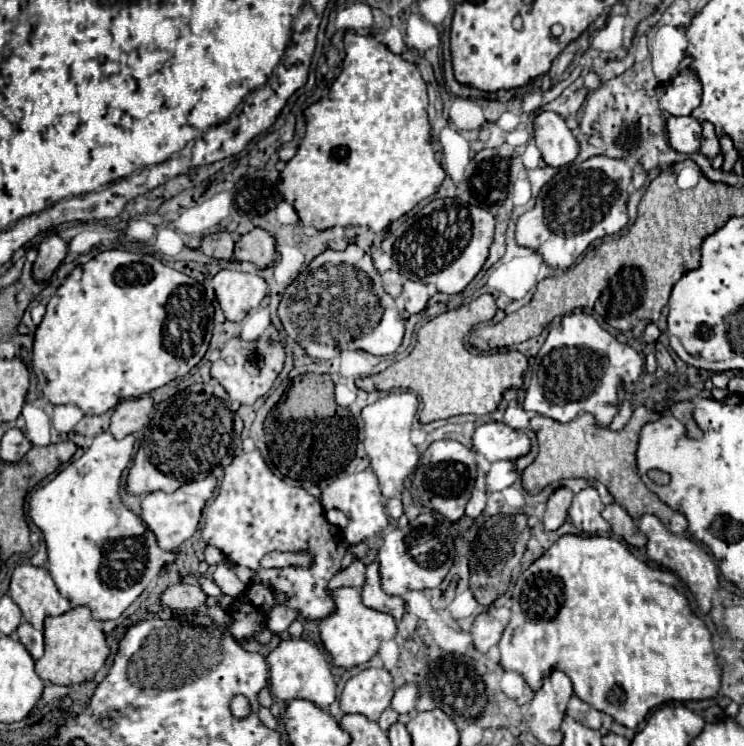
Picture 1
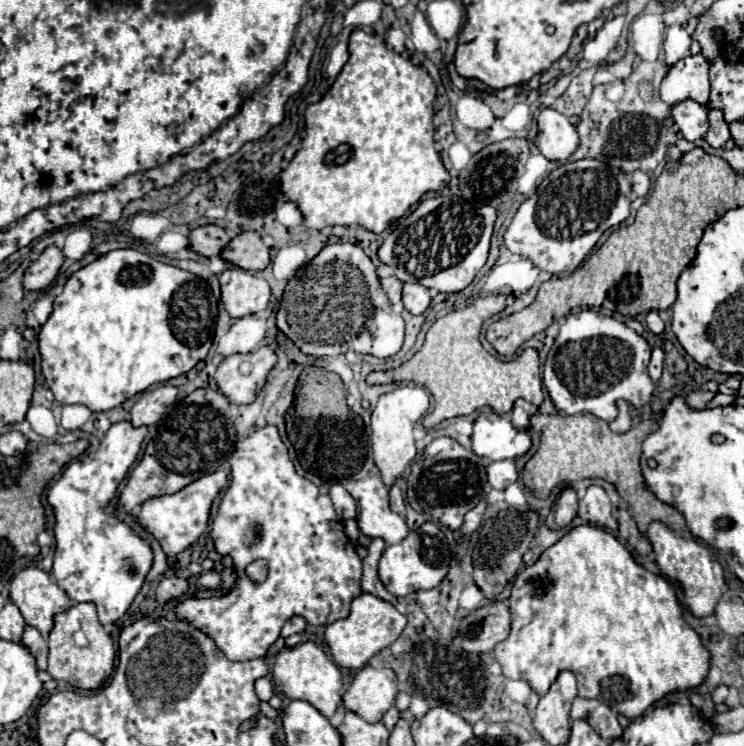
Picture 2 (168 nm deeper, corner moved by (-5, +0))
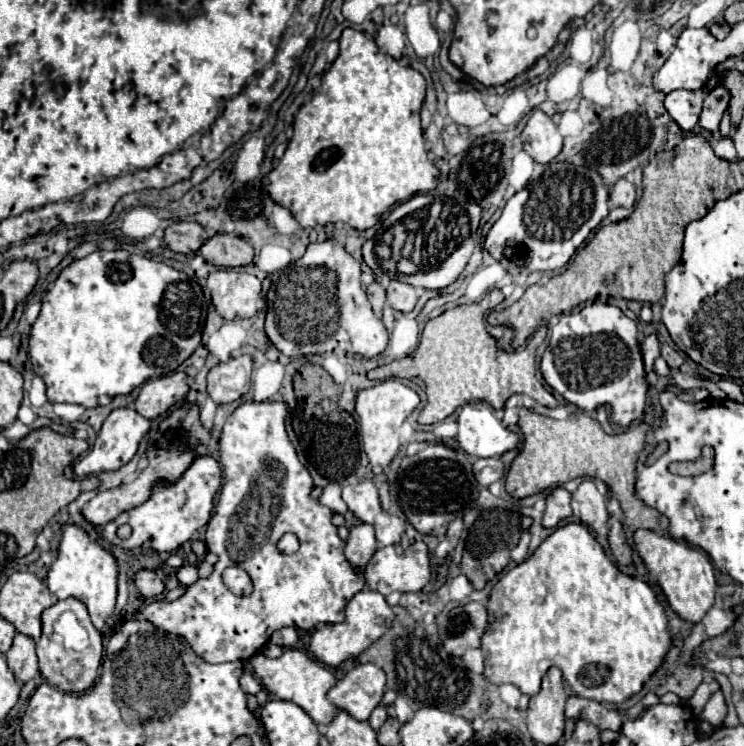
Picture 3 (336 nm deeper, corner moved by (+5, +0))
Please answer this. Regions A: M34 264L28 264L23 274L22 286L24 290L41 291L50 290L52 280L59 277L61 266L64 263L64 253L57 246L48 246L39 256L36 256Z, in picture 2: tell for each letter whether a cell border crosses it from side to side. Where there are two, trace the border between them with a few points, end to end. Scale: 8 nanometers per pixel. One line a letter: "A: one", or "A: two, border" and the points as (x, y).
A: one

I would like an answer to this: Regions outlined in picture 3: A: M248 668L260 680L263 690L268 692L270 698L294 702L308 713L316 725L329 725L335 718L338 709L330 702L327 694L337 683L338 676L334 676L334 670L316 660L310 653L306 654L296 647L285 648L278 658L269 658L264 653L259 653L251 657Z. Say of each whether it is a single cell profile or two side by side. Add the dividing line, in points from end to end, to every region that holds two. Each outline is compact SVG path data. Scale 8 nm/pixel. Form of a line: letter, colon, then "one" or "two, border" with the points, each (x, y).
A: one

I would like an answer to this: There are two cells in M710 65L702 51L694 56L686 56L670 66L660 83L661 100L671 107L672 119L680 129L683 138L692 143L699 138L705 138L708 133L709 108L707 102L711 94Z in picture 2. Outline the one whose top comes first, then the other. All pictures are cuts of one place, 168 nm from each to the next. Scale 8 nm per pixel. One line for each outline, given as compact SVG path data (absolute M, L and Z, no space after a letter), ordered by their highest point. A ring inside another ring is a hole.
M702 51L678 60L661 80L661 100L670 107L687 99L707 105L711 94L710 65Z
M691 99L682 100L671 107L671 116L686 140L694 143L695 140L706 137L709 128L708 105Z

